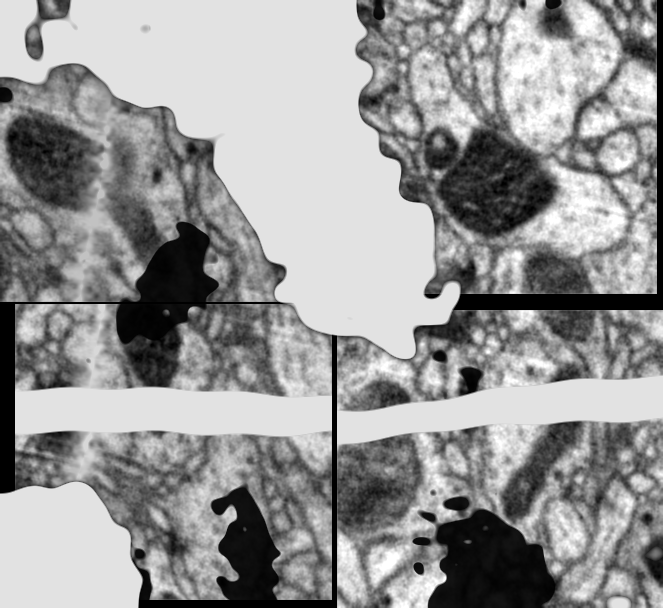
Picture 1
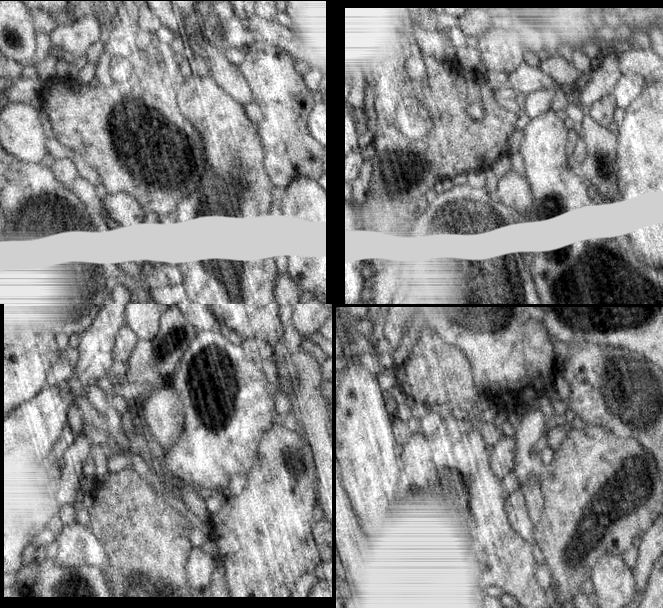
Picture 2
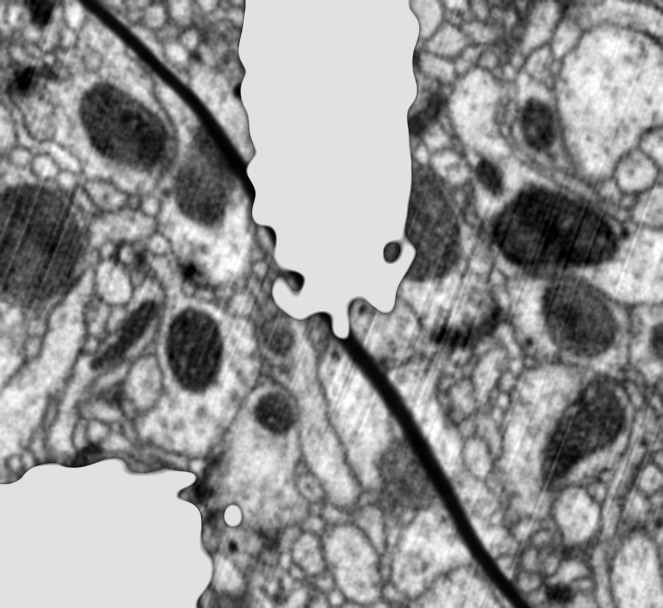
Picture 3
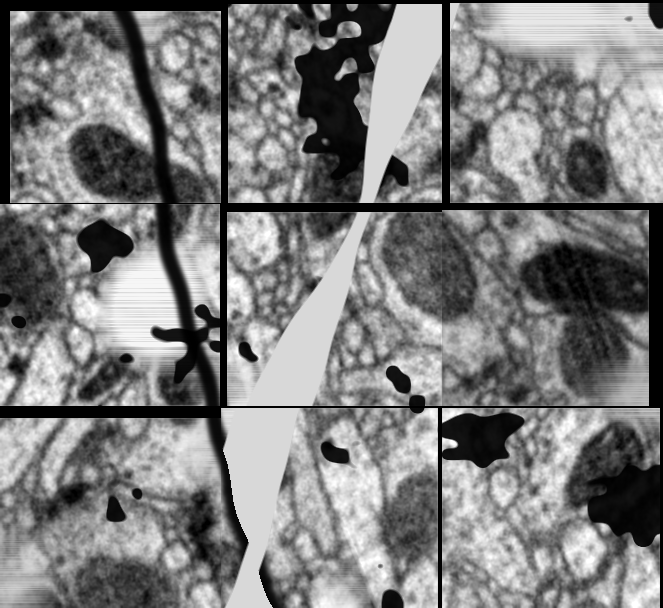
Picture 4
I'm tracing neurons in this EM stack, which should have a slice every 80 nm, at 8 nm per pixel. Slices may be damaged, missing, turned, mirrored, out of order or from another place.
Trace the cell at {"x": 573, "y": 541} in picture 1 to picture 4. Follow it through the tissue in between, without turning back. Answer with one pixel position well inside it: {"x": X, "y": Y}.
{"x": 584, "y": 551}

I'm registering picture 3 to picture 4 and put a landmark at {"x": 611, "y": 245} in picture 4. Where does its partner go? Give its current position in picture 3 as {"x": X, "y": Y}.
{"x": 579, "y": 196}

